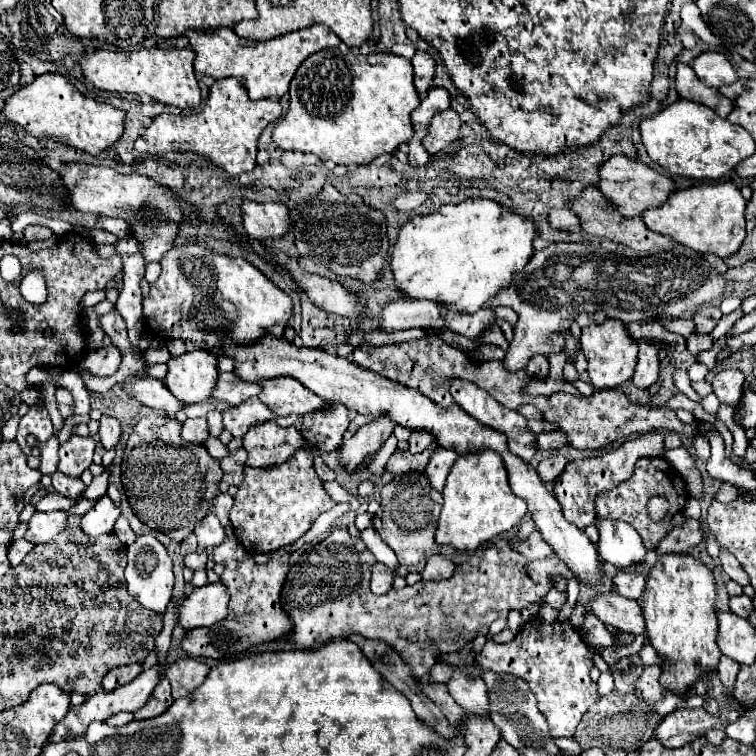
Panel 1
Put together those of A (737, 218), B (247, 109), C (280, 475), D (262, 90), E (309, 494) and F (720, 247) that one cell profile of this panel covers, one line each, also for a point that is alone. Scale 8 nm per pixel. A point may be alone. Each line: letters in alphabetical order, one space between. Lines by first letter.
A F
B
C E
D

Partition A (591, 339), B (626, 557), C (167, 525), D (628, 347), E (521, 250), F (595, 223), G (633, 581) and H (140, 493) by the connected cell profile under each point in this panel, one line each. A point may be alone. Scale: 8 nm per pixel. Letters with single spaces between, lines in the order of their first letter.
A D
B
C H
E
F
G

